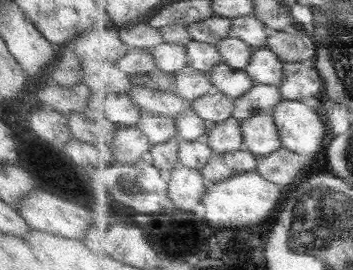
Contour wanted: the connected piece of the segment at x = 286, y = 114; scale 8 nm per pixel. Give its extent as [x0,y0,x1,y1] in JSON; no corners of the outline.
[273,100,329,160]

